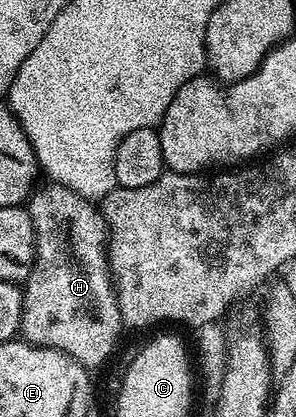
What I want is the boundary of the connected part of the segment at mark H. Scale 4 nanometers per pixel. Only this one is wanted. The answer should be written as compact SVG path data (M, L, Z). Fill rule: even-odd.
M47 183L44 189L39 187L32 192L25 208L33 219L35 266L22 286L23 314L19 320L22 340L61 351L88 367L106 363L107 356L119 341L121 330L119 304L107 267L107 225L103 222L102 212L91 205L94 204L88 198L77 195L77 191L69 191L64 185Z

